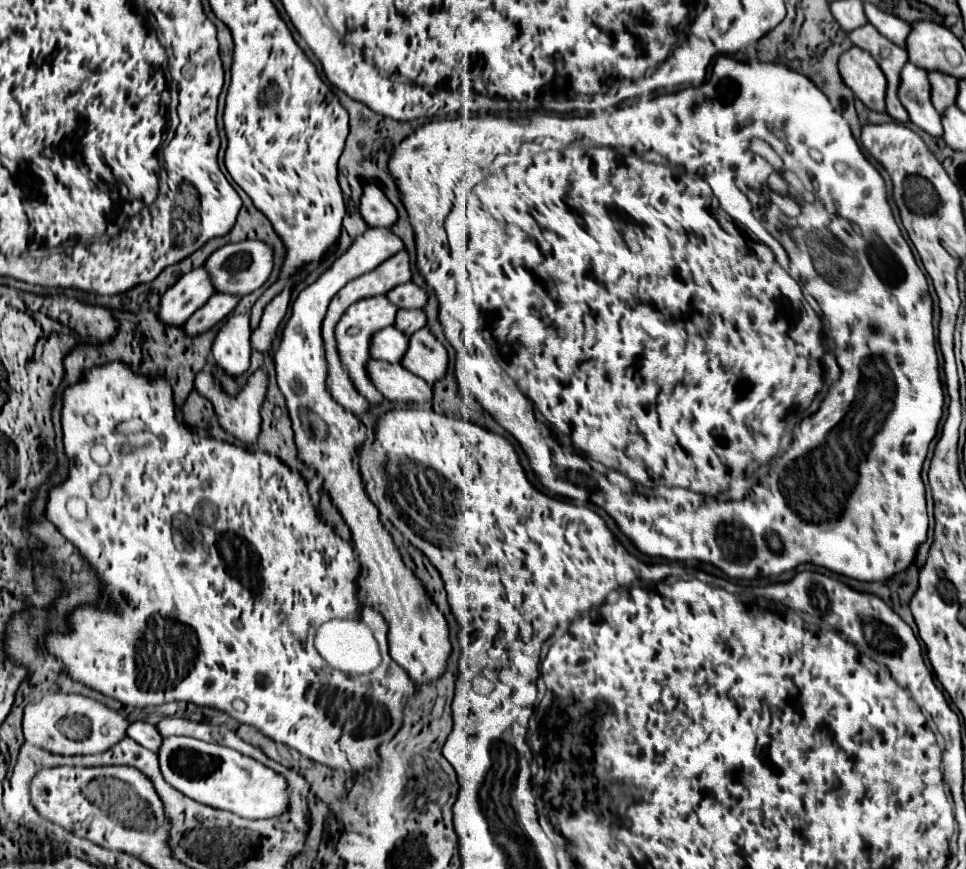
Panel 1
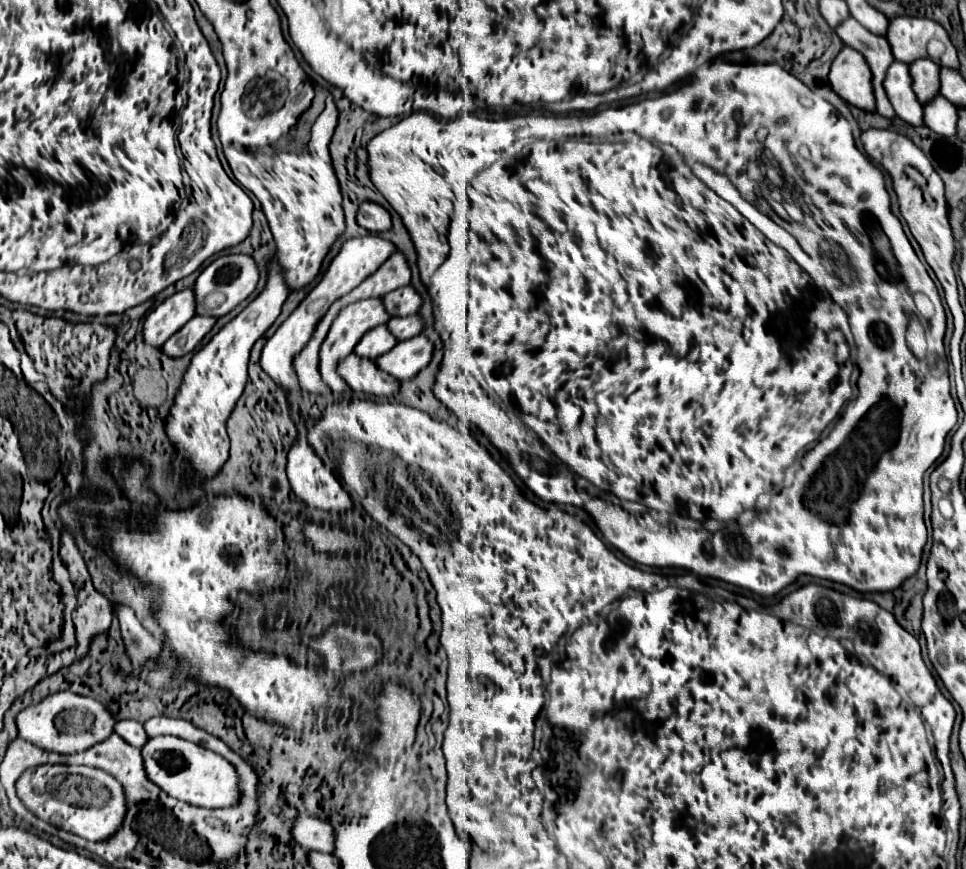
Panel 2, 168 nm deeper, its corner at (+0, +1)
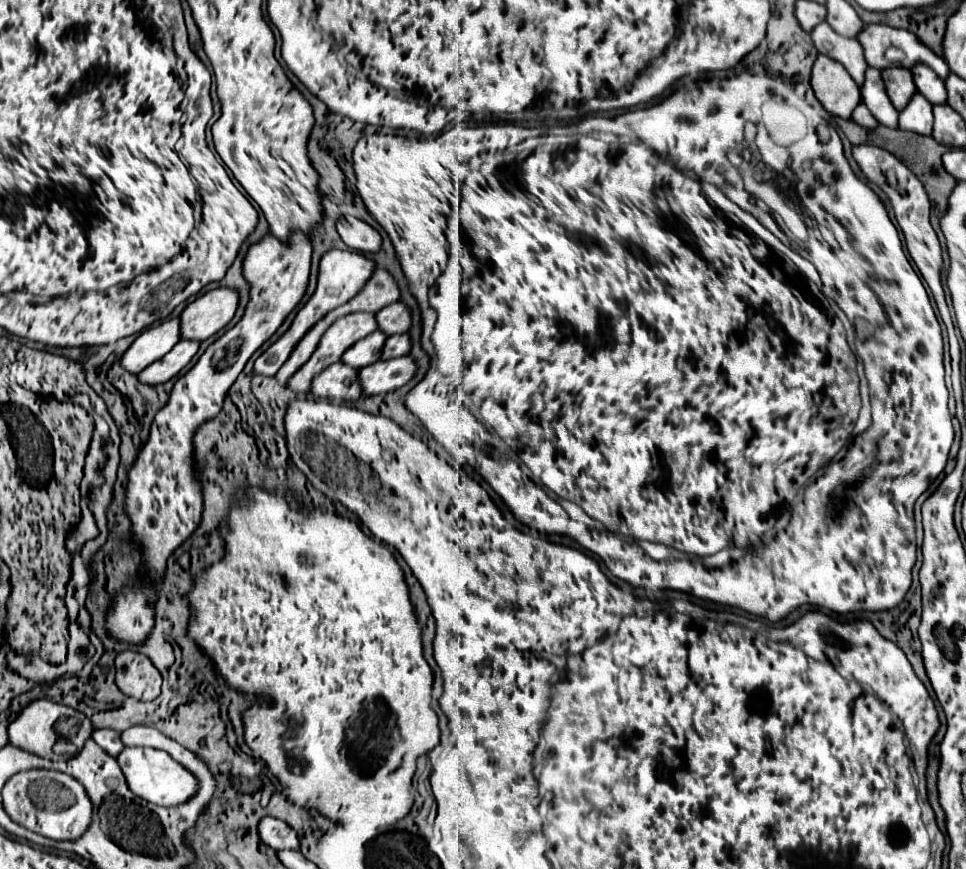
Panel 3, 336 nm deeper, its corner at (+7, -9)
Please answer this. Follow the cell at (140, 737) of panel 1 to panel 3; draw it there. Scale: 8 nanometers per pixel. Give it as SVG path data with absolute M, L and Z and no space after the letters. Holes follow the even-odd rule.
M95 729L93 739L97 741L97 745L101 745L101 749L105 749L113 757L117 757L125 749L125 745L121 741L121 733L117 733L113 729Z

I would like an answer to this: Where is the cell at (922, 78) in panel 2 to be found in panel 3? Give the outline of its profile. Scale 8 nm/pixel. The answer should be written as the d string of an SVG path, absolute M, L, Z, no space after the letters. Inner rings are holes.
M889 67L887 71L883 71L883 81L887 87L887 95L897 111L905 109L909 105L909 97L917 93L911 69Z

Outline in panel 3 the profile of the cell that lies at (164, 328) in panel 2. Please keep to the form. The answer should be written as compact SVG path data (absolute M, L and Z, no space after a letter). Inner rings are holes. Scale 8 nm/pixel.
M179 317L167 319L157 327L149 327L141 331L139 337L125 351L125 355L121 357L121 365L131 373L139 373L153 361L161 359L169 349L173 349L179 339Z

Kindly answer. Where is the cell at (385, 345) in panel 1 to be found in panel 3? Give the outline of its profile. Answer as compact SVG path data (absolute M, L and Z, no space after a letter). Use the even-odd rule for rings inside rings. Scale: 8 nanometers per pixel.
M379 329L373 331L365 339L357 341L353 347L349 347L349 351L345 351L343 363L349 367L355 367L355 369L361 369L365 365L373 365L375 361L381 359L381 347L383 347L385 339L387 339L385 333L381 333Z

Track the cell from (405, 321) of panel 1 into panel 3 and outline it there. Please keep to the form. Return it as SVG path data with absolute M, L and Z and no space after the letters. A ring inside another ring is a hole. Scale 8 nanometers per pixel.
M407 333L391 335L391 337L387 337L387 341L383 345L383 359L393 359L393 357L407 355L409 349L411 349L411 339L409 339Z

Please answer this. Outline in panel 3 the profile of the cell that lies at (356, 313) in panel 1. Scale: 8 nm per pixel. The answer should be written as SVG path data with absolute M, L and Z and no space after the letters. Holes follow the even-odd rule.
M349 313L337 319L321 337L311 359L289 379L289 387L295 393L311 393L313 379L329 365L337 363L341 355L359 339L367 337L377 329L373 313Z

